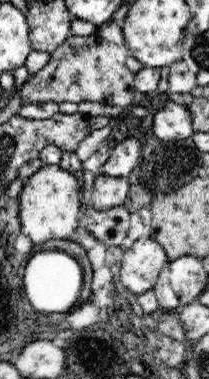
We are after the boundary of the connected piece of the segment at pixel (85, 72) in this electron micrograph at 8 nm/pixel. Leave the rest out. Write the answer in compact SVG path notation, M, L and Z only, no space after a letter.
M110 20L96 26L96 30L87 36L71 34L62 46L48 56L48 62L27 78L18 90L21 98L20 108L27 104L43 102L99 102L113 107L129 106L138 92L135 88L135 74L126 67L126 58L130 56L123 28Z

